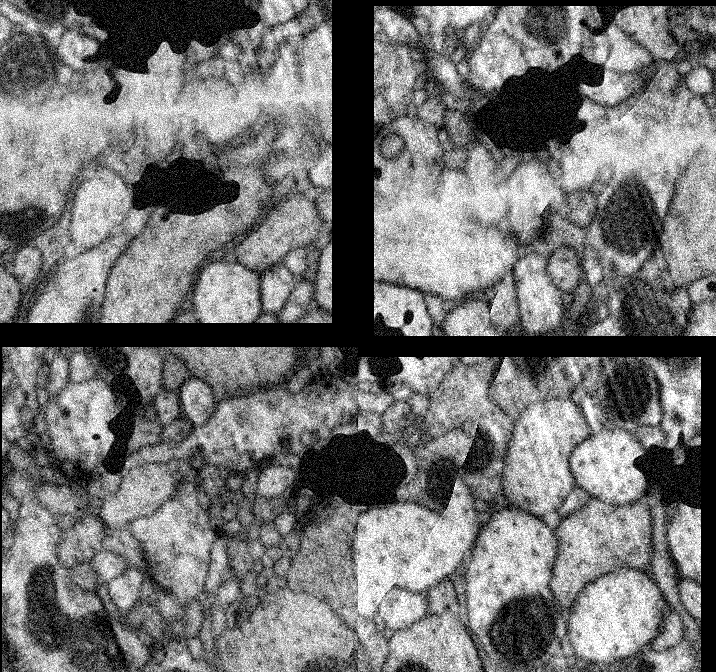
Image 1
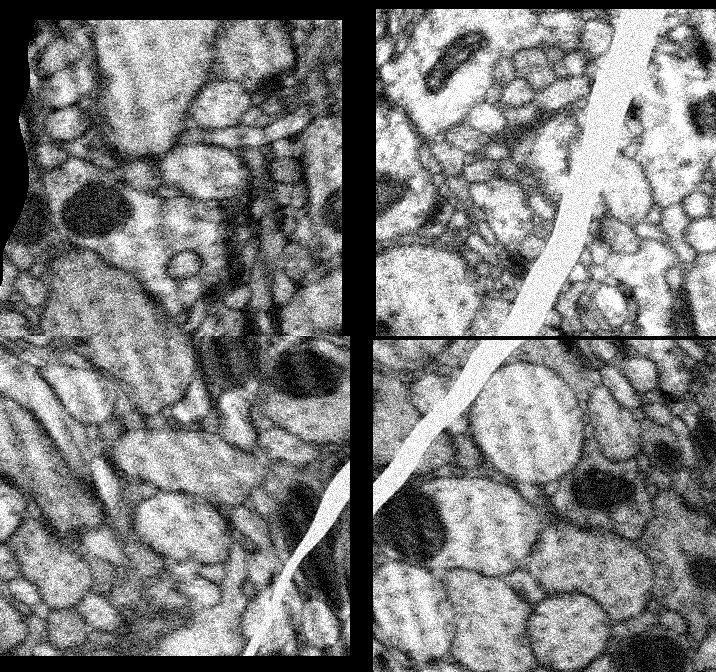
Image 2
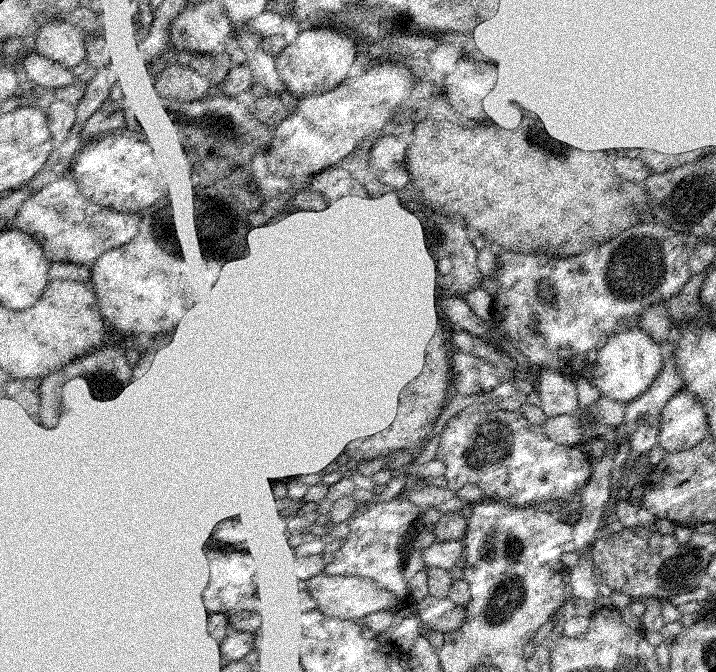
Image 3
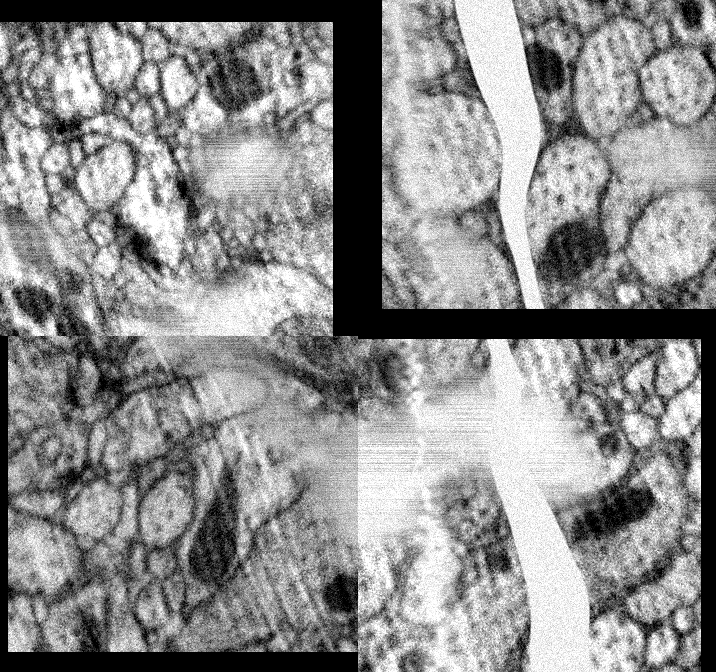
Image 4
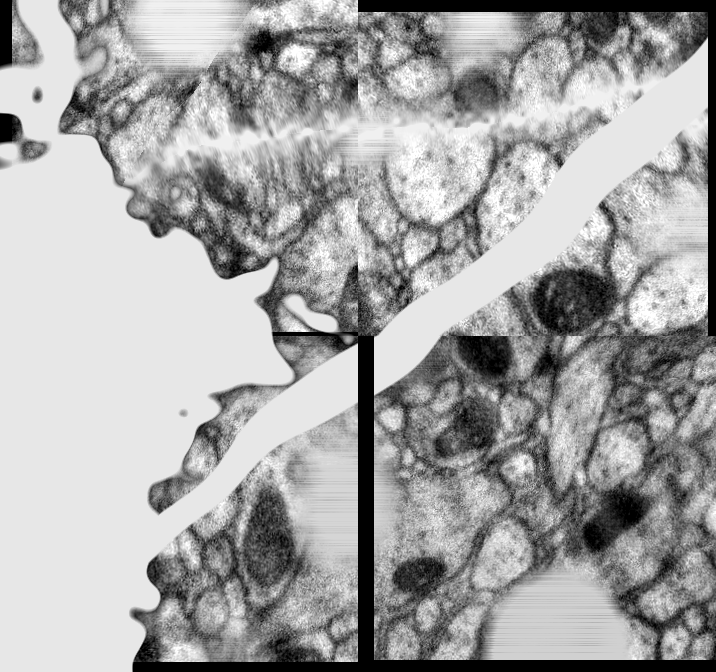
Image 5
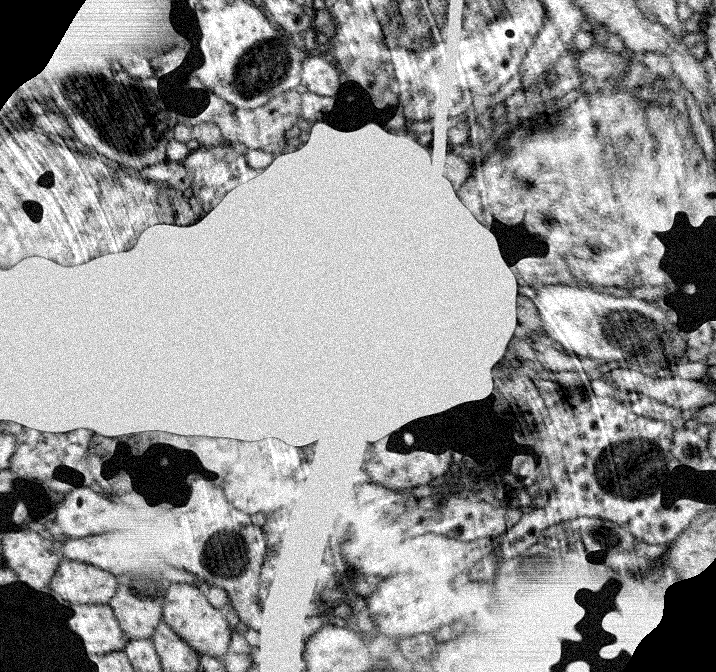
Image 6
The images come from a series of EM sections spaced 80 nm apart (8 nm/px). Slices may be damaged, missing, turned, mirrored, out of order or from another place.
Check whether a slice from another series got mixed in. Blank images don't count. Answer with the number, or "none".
6

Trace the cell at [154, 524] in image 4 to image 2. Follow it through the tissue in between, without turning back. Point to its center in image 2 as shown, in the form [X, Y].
[207, 172]

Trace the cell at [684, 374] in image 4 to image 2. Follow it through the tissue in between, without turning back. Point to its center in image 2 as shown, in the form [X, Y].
[319, 624]

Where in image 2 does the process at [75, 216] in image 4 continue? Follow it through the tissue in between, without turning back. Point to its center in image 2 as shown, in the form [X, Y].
[529, 62]

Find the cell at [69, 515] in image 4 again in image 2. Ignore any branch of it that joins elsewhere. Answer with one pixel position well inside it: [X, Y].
[220, 103]

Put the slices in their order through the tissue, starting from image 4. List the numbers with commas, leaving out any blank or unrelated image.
4, 5, 1, 3, 2

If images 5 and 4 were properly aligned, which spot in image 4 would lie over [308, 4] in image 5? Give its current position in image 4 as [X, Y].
[261, 98]

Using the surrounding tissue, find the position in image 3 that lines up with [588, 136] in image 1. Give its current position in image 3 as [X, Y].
[549, 352]

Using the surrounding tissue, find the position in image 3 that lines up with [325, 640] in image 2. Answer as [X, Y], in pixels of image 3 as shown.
[163, 81]

